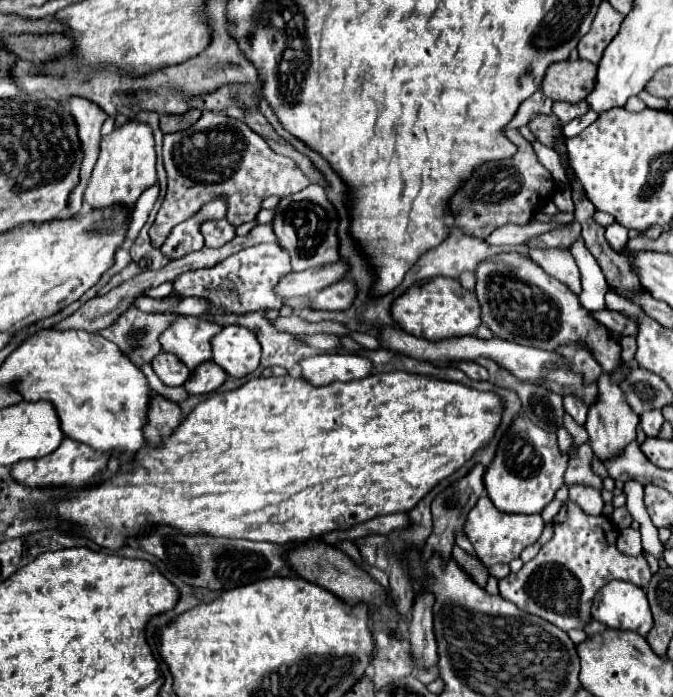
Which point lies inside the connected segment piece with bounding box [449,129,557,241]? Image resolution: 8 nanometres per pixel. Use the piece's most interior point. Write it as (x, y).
(512, 190)

